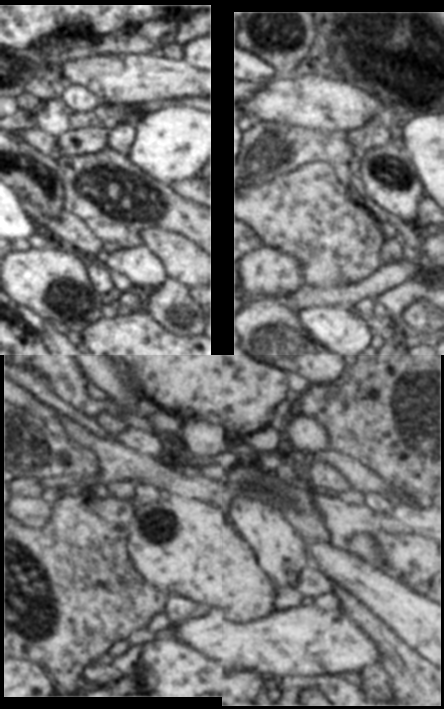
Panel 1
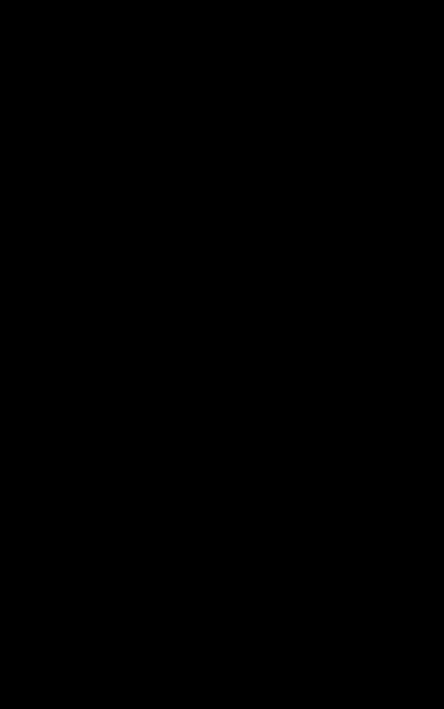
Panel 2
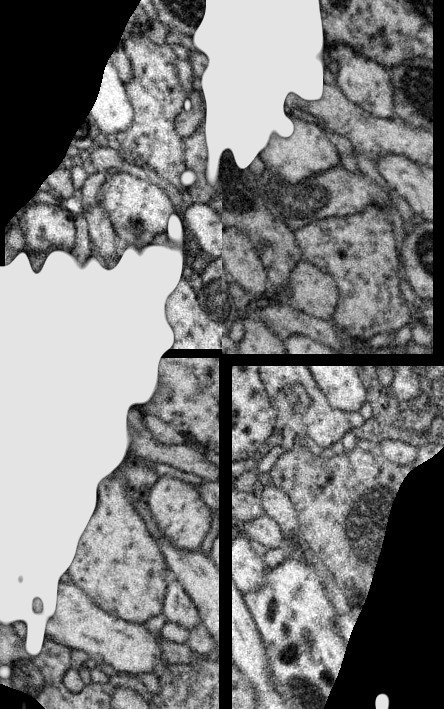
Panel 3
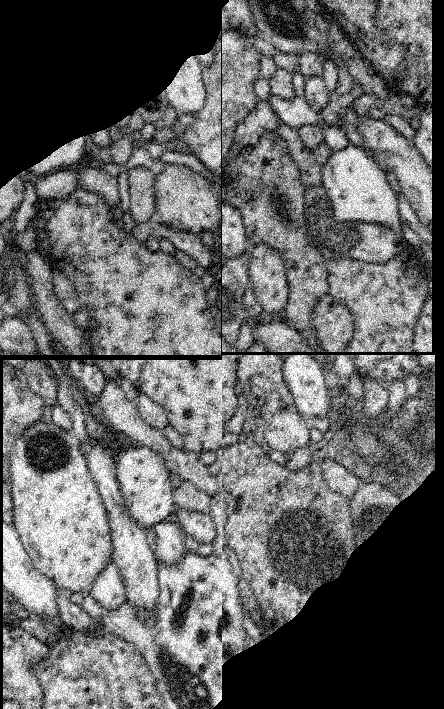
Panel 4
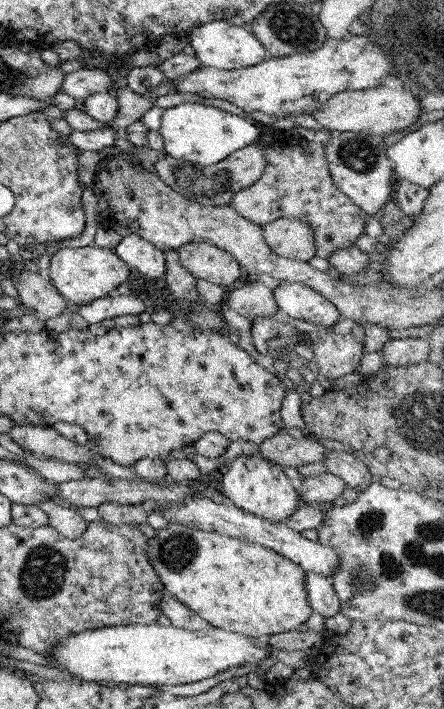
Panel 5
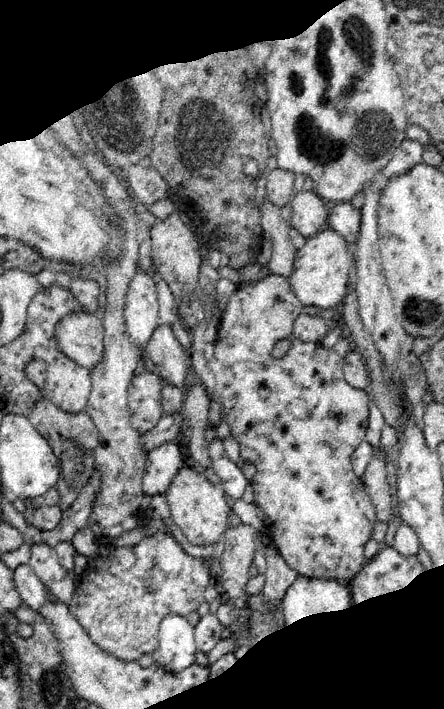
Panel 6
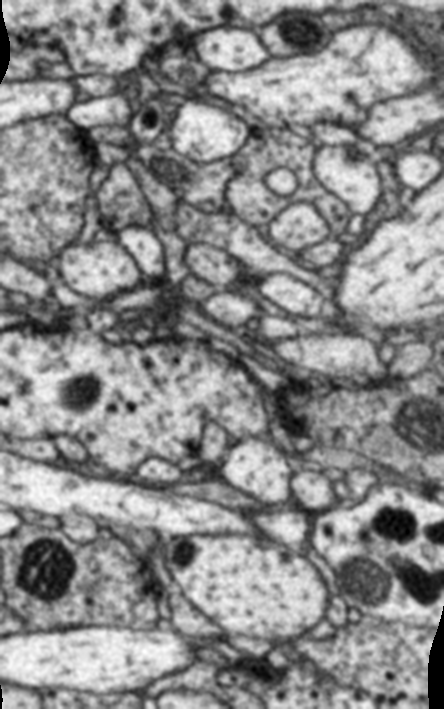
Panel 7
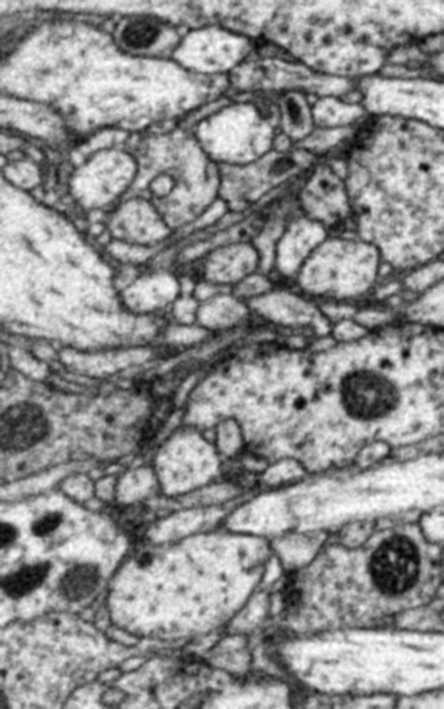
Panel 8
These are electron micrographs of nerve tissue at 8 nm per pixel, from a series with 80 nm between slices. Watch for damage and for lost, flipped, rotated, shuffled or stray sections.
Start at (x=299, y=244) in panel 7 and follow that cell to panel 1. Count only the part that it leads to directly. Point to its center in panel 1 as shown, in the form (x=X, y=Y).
(x=265, y=272)

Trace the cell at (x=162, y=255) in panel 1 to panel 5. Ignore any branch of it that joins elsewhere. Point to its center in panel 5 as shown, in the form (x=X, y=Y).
(x=203, y=261)

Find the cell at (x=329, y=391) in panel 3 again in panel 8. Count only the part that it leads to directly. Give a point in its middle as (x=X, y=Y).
(x=157, y=287)

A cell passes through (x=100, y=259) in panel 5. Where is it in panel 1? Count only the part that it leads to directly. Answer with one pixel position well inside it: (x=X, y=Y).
(x=55, y=284)

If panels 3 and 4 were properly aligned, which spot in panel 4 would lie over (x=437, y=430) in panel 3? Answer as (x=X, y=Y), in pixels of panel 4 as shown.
(x=387, y=471)

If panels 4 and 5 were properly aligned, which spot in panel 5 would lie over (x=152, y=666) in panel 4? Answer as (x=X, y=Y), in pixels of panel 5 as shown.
(x=403, y=613)

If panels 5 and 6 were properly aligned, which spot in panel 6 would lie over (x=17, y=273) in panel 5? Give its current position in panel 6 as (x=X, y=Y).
(x=230, y=575)

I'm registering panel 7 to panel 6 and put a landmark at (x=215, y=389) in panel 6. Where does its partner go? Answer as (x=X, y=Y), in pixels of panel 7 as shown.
(x=193, y=334)

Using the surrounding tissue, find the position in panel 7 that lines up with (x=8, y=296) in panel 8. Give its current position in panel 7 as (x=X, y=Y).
(x=435, y=296)

